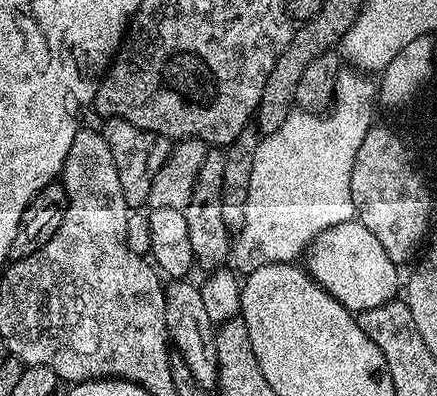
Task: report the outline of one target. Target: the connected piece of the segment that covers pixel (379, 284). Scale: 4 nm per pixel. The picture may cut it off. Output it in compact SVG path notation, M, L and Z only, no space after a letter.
M355 219L318 234L306 250L306 268L329 295L354 315L370 311L370 307L382 307L387 301L397 300L399 294L401 270L386 255L382 243Z

